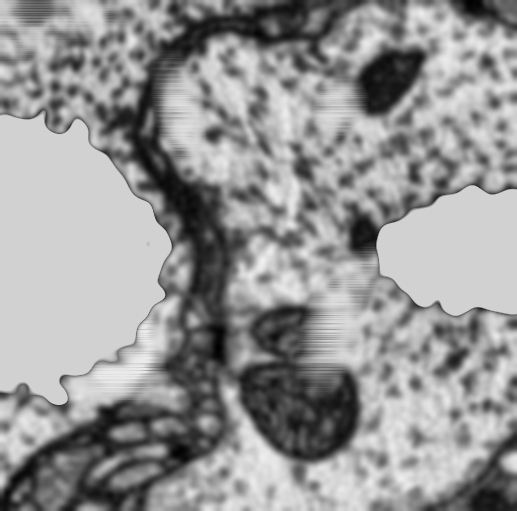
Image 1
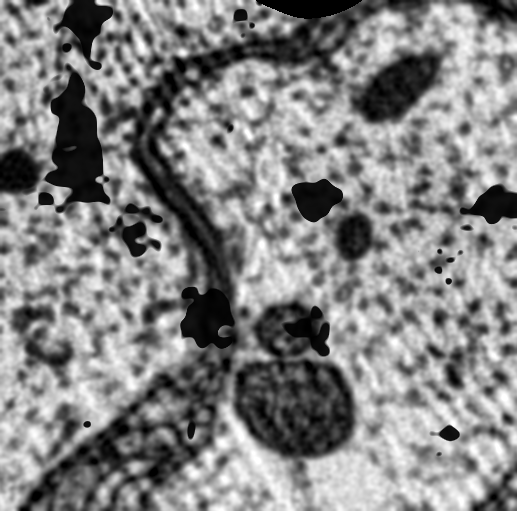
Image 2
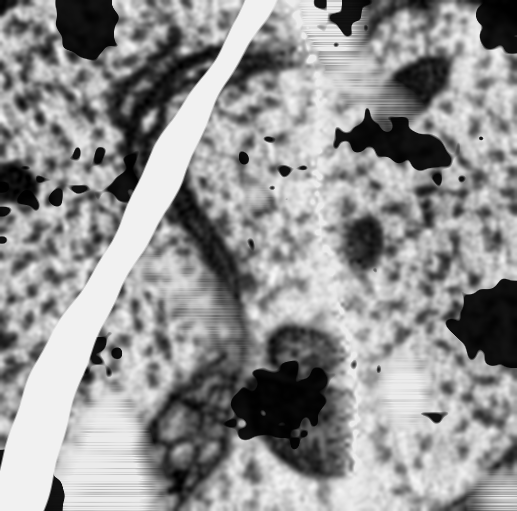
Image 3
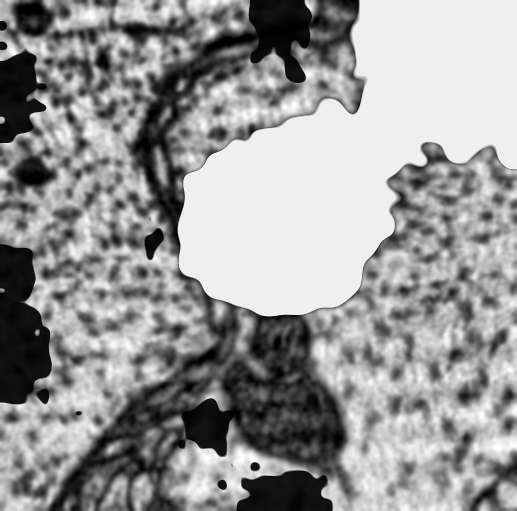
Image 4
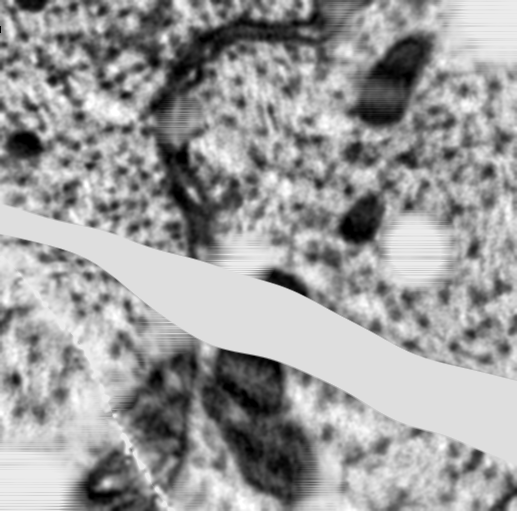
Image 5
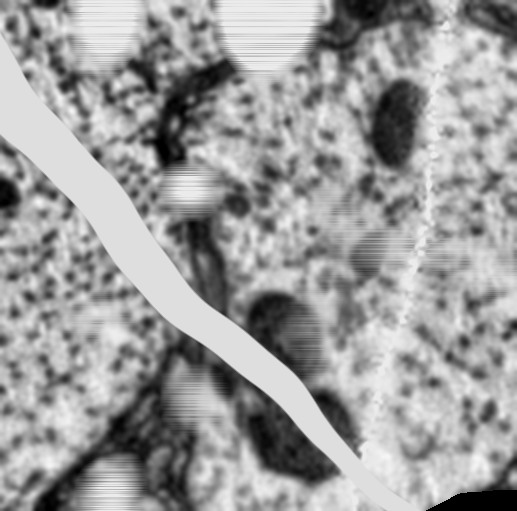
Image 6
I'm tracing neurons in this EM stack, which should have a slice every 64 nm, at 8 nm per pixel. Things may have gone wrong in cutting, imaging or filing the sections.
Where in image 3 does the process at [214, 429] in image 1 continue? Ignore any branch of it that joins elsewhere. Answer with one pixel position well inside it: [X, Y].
[212, 451]

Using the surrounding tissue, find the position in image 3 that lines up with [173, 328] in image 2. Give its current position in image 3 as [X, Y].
[181, 333]

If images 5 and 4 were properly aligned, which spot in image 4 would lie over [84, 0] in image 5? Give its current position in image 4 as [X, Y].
[79, 27]

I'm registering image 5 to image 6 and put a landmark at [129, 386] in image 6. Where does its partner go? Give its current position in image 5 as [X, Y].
[123, 379]

